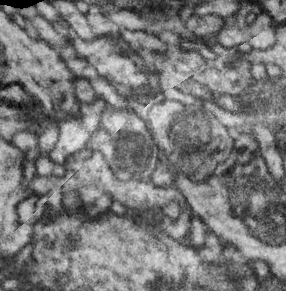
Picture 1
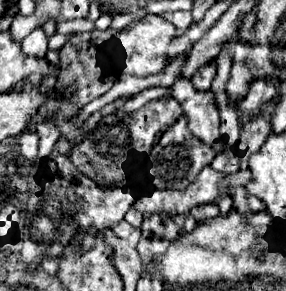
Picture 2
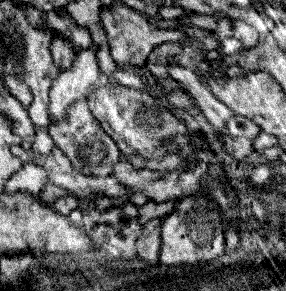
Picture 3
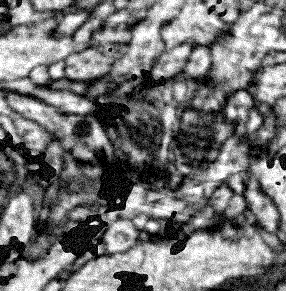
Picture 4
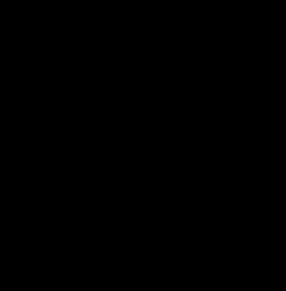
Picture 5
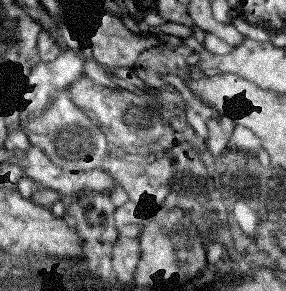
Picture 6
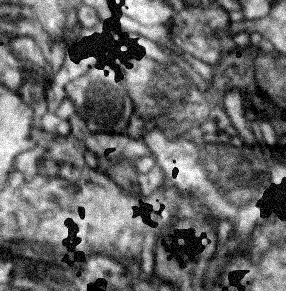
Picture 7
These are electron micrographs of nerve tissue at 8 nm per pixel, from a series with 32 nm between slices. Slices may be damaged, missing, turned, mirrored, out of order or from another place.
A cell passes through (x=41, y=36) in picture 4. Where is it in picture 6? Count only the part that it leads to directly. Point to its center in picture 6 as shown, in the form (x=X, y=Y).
(x=265, y=65)

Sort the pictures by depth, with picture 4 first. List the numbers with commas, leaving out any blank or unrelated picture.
4, 1, 7, 2, 6, 3

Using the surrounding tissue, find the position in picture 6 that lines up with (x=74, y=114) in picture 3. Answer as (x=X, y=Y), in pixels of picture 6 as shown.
(x=51, y=103)

